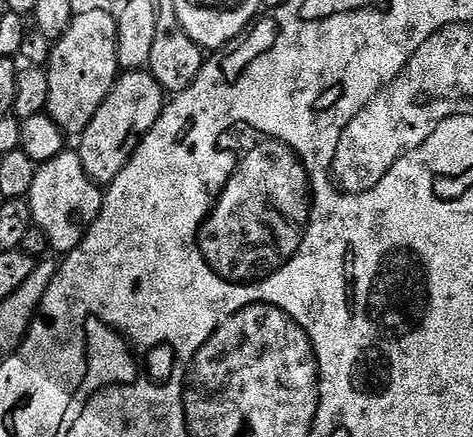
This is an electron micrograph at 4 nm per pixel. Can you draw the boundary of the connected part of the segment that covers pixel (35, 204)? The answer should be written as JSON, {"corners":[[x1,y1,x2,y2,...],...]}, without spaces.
{"corners":[[64,149,56,157,35,170,32,189,28,196,33,226,46,234,49,250,69,253,82,243,91,225,102,211,104,191,90,178,77,150]]}

